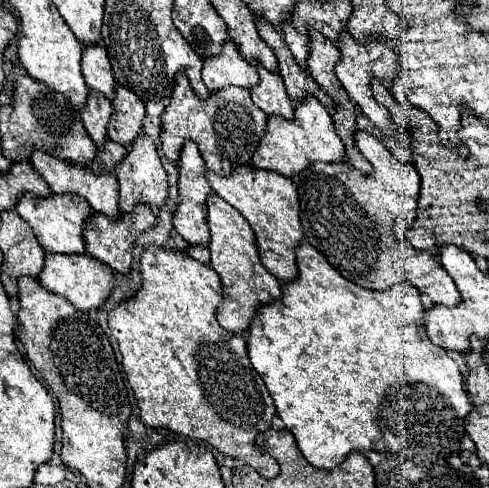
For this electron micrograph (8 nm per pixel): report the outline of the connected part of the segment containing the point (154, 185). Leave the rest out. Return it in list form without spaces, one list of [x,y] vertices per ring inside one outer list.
[[[140,134],[130,146],[126,156],[116,164],[114,168],[118,178],[118,192],[120,192],[120,210],[130,212],[138,202],[146,202],[152,208],[158,208],[164,204],[168,194],[168,178],[160,164],[160,156],[156,152],[156,144],[146,134]]]

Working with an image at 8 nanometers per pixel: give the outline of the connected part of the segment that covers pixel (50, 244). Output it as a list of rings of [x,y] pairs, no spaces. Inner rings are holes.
[[[26,192],[22,194],[22,198],[18,198],[14,210],[32,226],[44,252],[50,252],[50,254],[84,254],[86,252],[82,230],[84,230],[84,222],[92,214],[92,208],[82,196],[52,194],[50,198],[42,198],[42,196],[34,196]]]

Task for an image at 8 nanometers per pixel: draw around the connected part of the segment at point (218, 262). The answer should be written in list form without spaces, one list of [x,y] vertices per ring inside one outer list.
[[[210,192],[206,210],[206,222],[210,228],[210,266],[222,280],[222,302],[216,310],[216,318],[230,332],[244,332],[250,326],[258,306],[268,304],[280,296],[280,282],[260,262],[254,232],[236,208],[232,208],[216,192]]]

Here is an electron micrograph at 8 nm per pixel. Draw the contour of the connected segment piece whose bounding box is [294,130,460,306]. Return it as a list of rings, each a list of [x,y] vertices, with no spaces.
[[[356,130],[354,134],[356,148],[372,164],[372,174],[360,174],[350,164],[344,162],[312,162],[300,174],[294,176],[294,184],[300,198],[300,222],[306,234],[306,240],[326,256],[326,260],[348,280],[370,290],[386,290],[402,280],[410,280],[422,294],[430,296],[432,302],[444,306],[456,306],[460,302],[454,280],[446,274],[442,264],[434,254],[416,250],[402,234],[396,230],[396,222],[404,228],[410,228],[416,220],[416,204],[420,194],[420,174],[414,164],[400,162],[394,154],[372,134]]]

